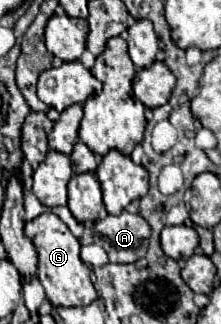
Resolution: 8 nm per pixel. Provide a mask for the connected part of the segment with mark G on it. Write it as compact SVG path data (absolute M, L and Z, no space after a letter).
M40 214L26 222L24 234L38 250L38 280L42 282L52 306L88 306L98 298L90 280L90 268L80 258L80 242L58 216Z

